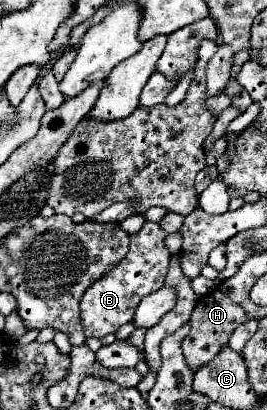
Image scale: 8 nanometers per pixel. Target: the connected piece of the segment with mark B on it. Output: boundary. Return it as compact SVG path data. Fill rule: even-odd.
M145 222L145 226L131 236L129 252L121 264L117 264L111 272L107 272L101 280L97 280L81 300L81 318L85 336L91 338L105 338L119 330L119 326L127 324L135 316L135 308L139 306L141 298L159 290L167 276L169 266L169 250L165 248L167 232L157 222Z

